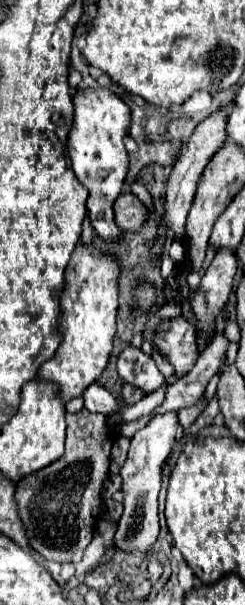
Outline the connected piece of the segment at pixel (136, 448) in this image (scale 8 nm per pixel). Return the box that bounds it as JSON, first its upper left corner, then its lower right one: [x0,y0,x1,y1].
[114,412,178,554]

